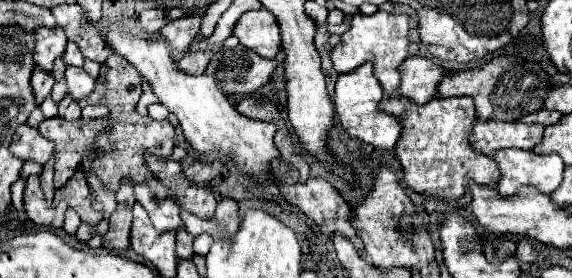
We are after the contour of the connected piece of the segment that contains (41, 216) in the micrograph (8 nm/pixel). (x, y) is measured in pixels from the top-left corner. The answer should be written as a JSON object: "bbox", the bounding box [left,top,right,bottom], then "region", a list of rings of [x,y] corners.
{"bbox":[24,176,66,228],"region":[[[28,176],[26,180],[26,192],[24,192],[24,208],[28,216],[36,224],[46,224],[60,228],[64,224],[64,214],[66,214],[66,200],[58,202],[56,206],[46,200],[42,186],[40,186],[40,176]]]}

